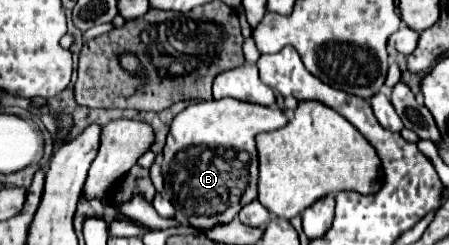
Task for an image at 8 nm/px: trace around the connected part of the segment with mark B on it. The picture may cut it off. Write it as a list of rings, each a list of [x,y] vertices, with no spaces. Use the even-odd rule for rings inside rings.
[[[234,98],[196,102],[182,110],[168,132],[162,174],[164,174],[164,198],[172,202],[176,214],[182,216],[190,226],[212,228],[218,222],[230,222],[238,212],[256,200],[258,196],[258,152],[256,152],[256,134],[266,130],[276,130],[286,126],[288,118],[278,106],[258,106],[252,102],[242,102]]]

